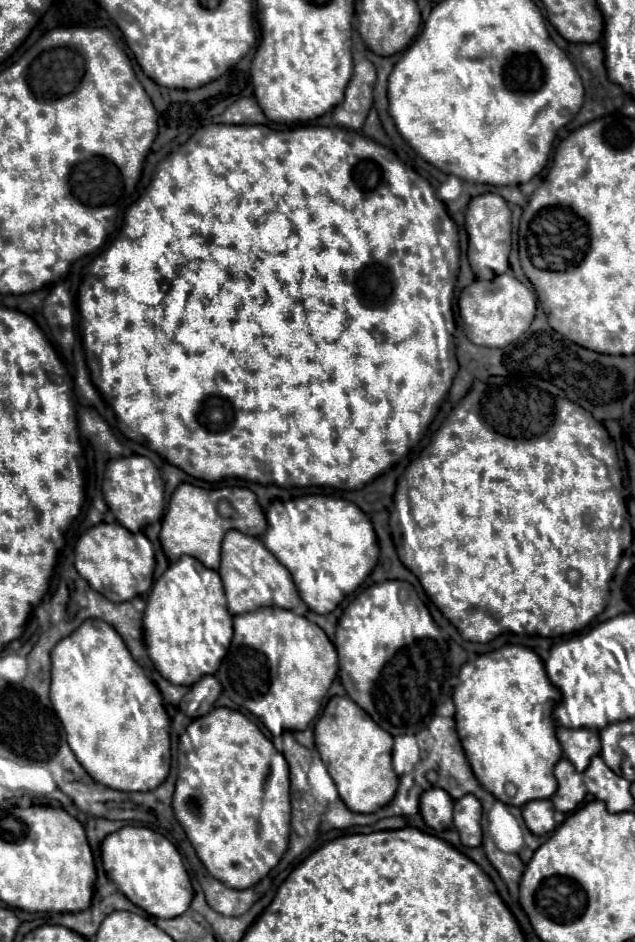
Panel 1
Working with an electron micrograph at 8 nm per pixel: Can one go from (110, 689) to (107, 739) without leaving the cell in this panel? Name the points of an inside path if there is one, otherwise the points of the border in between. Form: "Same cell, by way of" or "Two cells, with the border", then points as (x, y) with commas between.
Same cell, by way of (117, 714)

